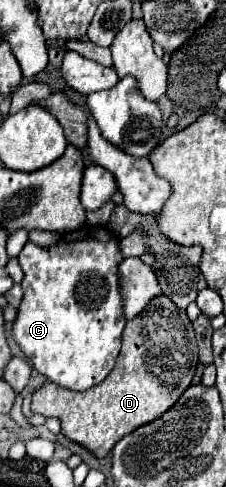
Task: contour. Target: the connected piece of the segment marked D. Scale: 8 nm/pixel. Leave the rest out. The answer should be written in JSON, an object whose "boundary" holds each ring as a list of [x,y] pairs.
{"boundary":[[[165,294],[153,298],[145,310],[129,320],[123,330],[123,346],[111,374],[97,386],[75,392],[45,382],[33,392],[31,410],[61,420],[61,432],[91,450],[97,458],[111,452],[115,442],[135,428],[167,412],[191,384],[197,368],[197,342],[191,320]]]}

